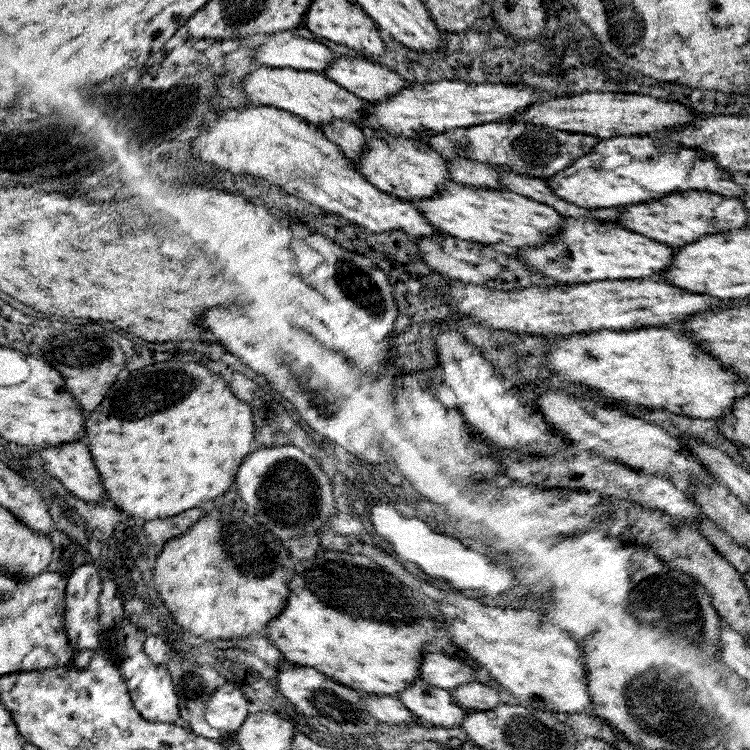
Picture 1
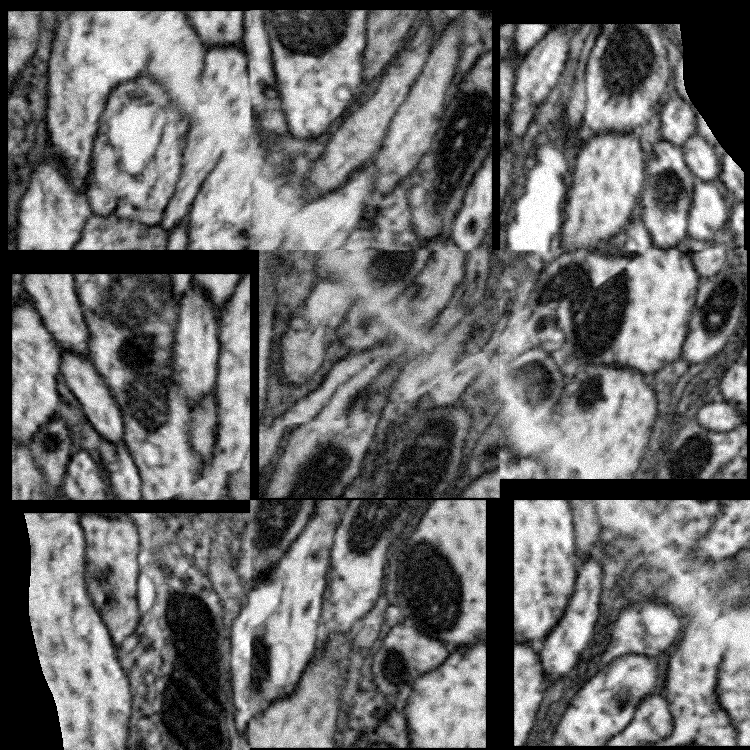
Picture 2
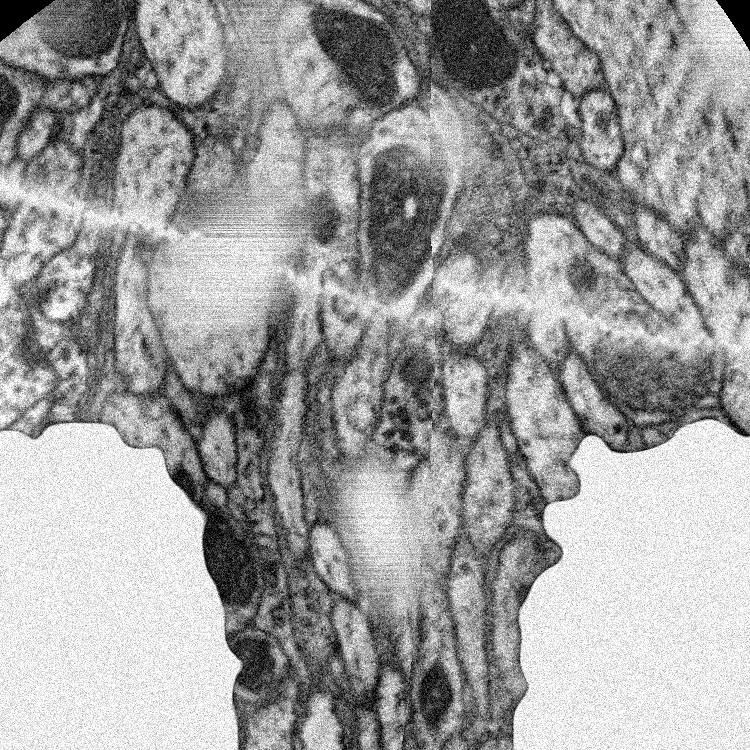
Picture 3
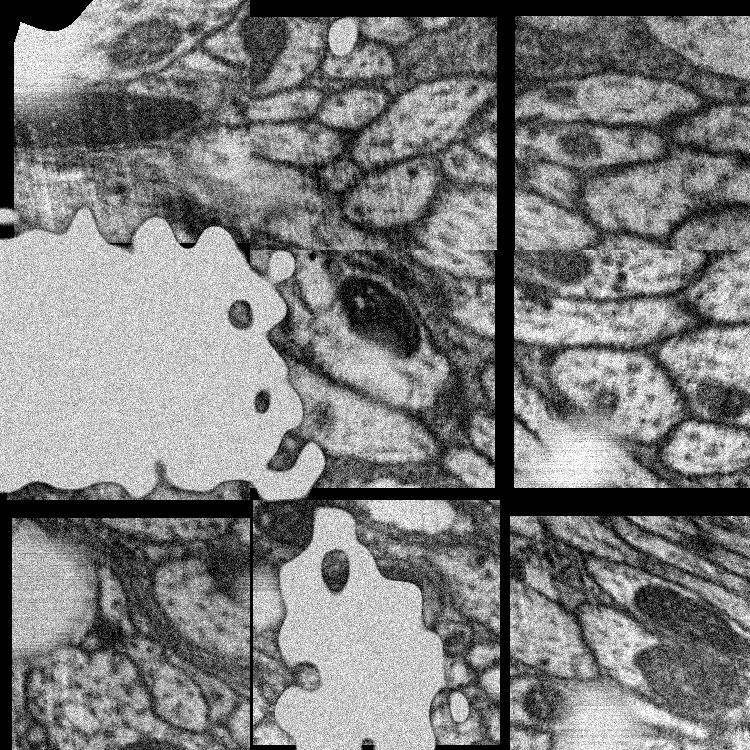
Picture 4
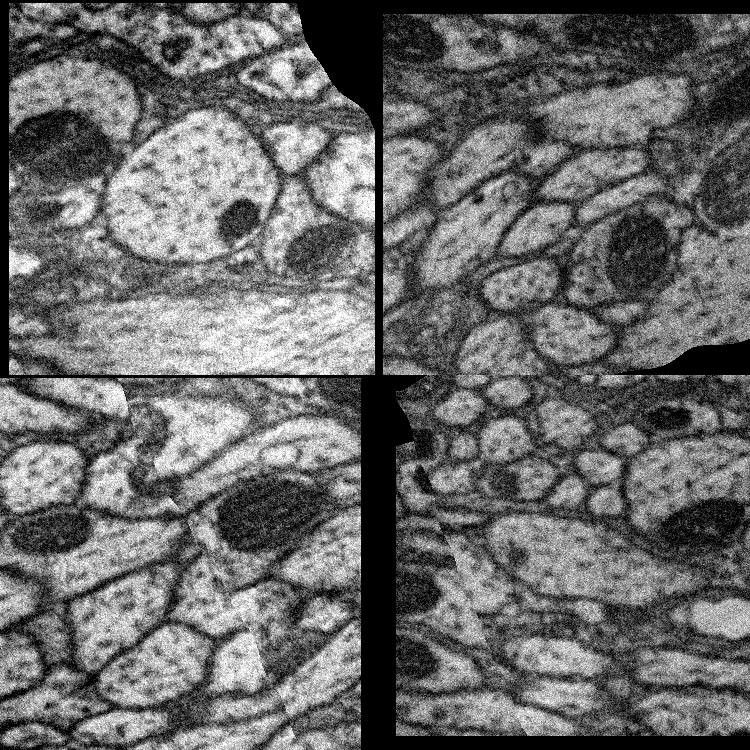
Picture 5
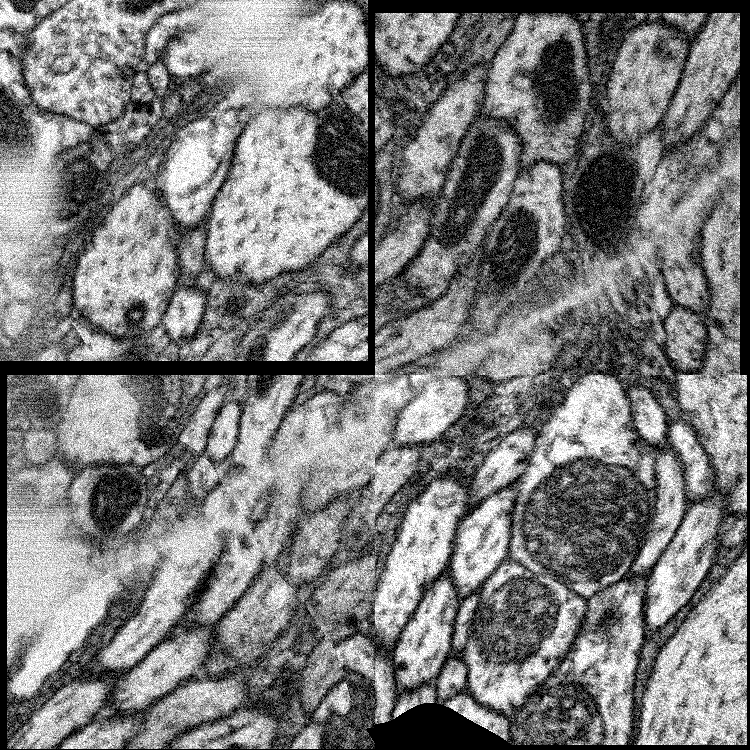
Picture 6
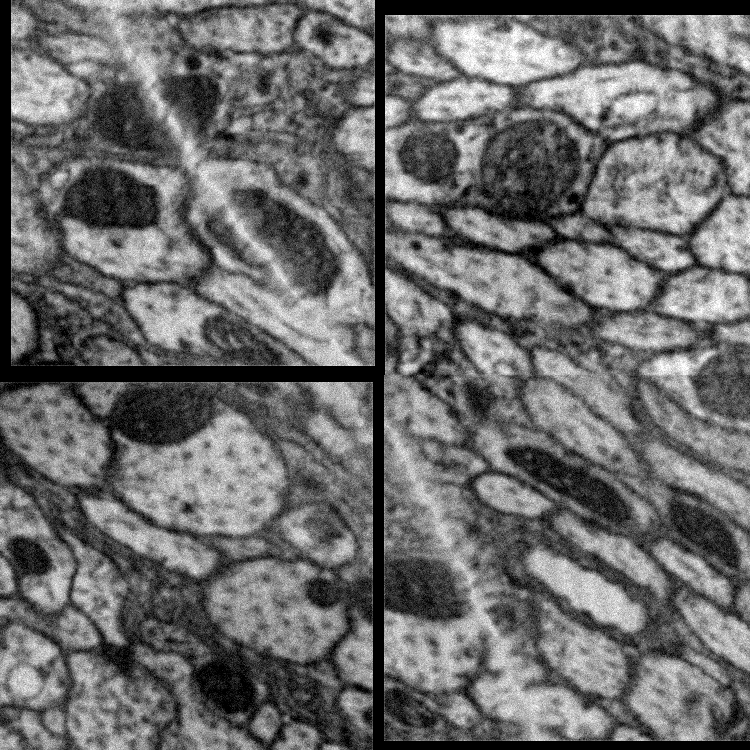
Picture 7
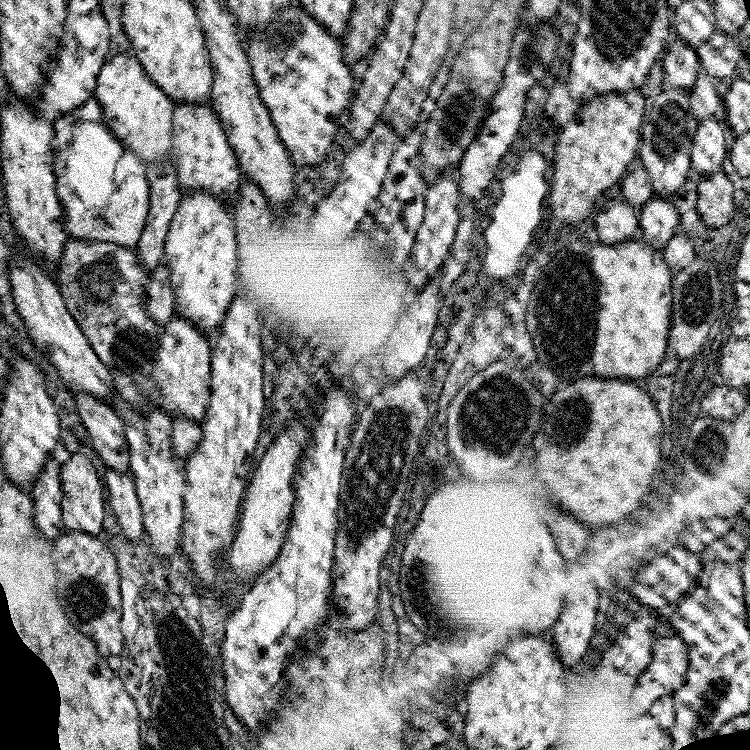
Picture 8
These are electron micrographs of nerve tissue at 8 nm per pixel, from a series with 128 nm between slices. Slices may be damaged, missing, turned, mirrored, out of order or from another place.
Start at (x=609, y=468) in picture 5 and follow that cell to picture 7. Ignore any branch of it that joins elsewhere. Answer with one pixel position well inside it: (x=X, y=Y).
(x=501, y=698)

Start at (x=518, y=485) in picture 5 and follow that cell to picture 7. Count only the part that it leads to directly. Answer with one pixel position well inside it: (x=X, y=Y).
(x=570, y=715)

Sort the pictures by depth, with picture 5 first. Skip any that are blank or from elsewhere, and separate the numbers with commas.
5, 4, 1, 8, 2, 7, 3, 6

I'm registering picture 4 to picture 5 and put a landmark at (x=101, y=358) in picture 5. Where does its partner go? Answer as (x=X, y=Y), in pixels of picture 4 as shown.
(x=296, y=340)

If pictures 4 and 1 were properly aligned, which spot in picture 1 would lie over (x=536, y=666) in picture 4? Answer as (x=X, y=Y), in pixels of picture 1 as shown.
(x=512, y=690)

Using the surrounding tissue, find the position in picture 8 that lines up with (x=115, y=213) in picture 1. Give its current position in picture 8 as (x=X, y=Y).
(x=257, y=710)

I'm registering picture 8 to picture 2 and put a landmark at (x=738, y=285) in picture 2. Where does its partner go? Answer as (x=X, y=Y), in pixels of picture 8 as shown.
(x=712, y=260)

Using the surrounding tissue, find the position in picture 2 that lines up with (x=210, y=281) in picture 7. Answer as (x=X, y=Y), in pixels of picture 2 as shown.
(x=315, y=566)

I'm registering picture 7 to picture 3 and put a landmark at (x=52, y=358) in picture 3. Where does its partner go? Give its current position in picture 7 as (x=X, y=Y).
(x=149, y=639)

